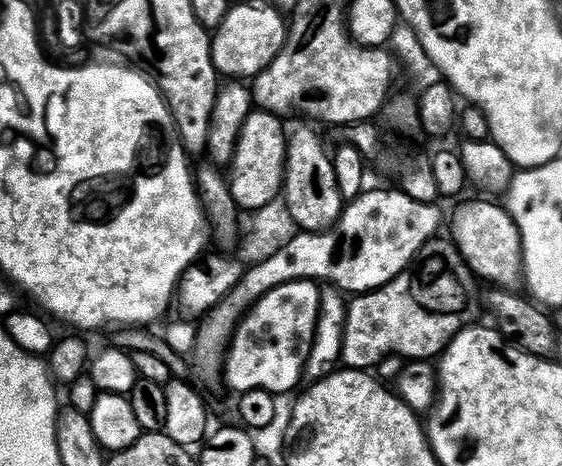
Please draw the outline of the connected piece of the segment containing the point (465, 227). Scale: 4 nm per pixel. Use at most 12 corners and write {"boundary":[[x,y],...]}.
{"boundary":[[482,200],[453,220],[454,243],[483,280],[524,285],[522,238]]}

